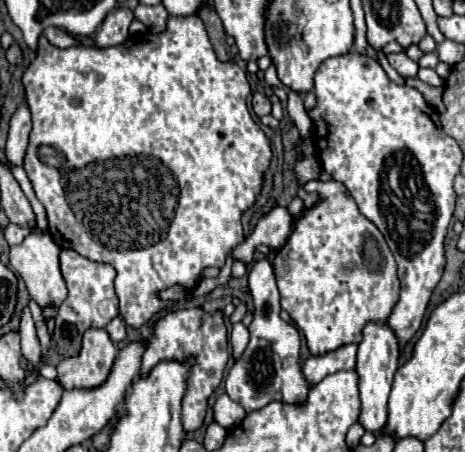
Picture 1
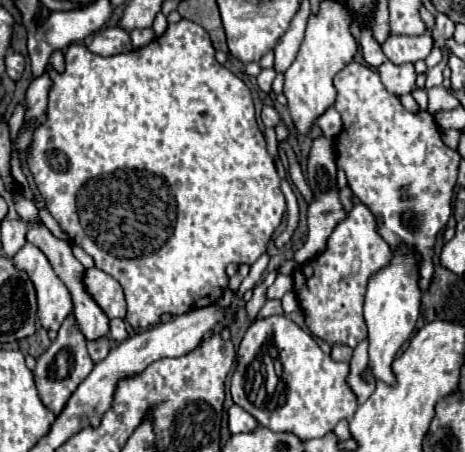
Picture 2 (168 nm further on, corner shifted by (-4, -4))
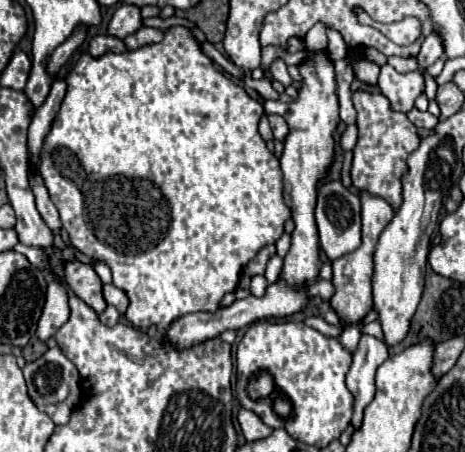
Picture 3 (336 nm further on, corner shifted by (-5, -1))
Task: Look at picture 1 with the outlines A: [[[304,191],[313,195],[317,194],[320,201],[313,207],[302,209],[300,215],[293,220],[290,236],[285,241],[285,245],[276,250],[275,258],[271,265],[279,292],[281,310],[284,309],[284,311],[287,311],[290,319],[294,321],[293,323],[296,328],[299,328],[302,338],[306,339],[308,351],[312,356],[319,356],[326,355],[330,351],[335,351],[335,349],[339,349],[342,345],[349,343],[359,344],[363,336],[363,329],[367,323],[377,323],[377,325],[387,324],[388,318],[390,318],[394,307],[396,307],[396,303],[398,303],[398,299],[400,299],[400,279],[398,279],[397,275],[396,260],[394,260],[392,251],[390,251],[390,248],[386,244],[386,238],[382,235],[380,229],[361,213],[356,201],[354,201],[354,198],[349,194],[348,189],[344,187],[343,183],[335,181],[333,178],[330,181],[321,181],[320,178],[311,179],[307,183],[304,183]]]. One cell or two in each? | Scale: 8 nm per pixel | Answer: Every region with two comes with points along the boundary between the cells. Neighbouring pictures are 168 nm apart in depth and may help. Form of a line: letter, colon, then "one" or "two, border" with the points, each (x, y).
A: one

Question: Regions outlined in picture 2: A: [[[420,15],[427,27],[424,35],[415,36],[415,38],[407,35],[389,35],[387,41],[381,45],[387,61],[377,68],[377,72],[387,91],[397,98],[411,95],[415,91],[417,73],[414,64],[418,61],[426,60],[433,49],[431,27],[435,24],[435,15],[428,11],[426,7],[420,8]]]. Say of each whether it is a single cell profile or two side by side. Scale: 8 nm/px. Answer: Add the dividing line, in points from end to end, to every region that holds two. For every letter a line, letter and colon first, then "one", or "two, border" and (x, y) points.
A: two, border (387, 60), (395, 64), (404, 64), (406, 62), (413, 64)

